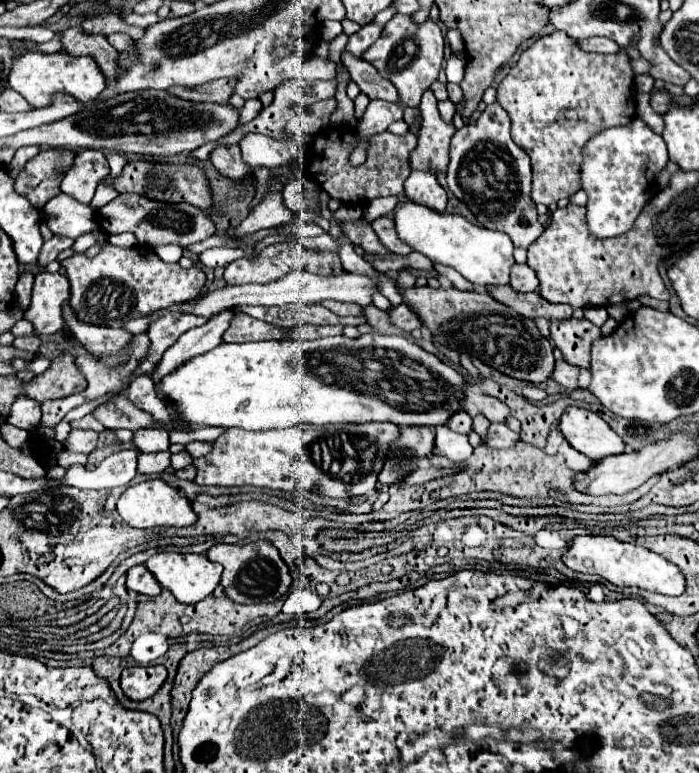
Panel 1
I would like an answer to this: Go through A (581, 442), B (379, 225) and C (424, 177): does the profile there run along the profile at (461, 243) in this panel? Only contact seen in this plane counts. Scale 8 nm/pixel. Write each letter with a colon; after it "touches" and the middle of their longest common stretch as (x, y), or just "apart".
A: apart
B: touches (397, 234)
C: touches (423, 203)

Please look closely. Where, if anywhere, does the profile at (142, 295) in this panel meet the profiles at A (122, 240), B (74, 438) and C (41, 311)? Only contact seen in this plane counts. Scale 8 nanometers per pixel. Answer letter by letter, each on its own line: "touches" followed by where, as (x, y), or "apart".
A: touches (122, 247)
B: apart
C: touches (69, 286)

